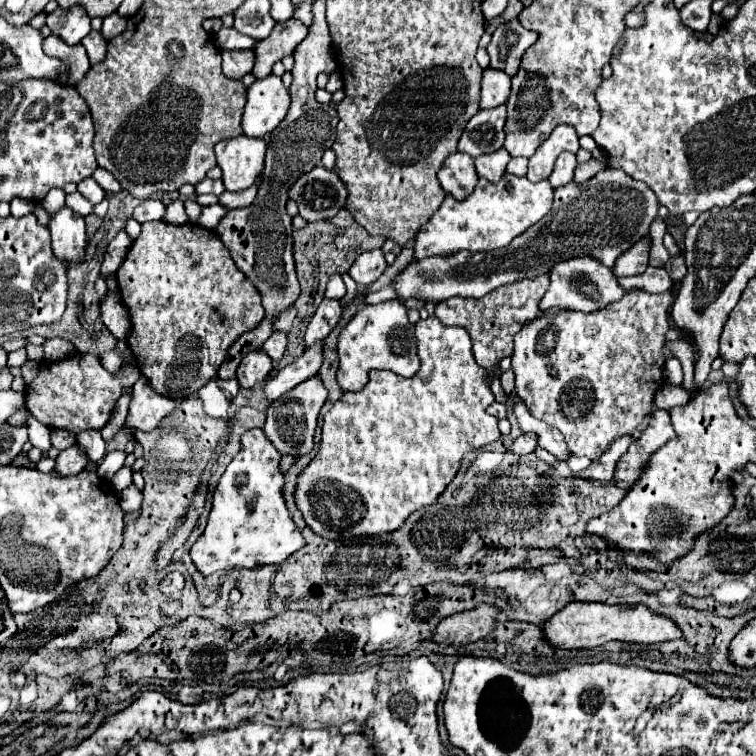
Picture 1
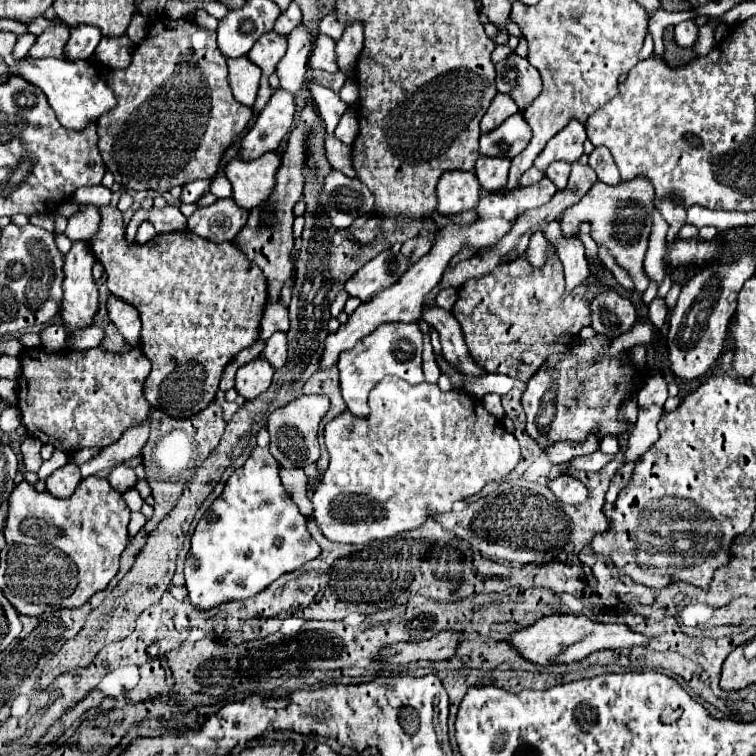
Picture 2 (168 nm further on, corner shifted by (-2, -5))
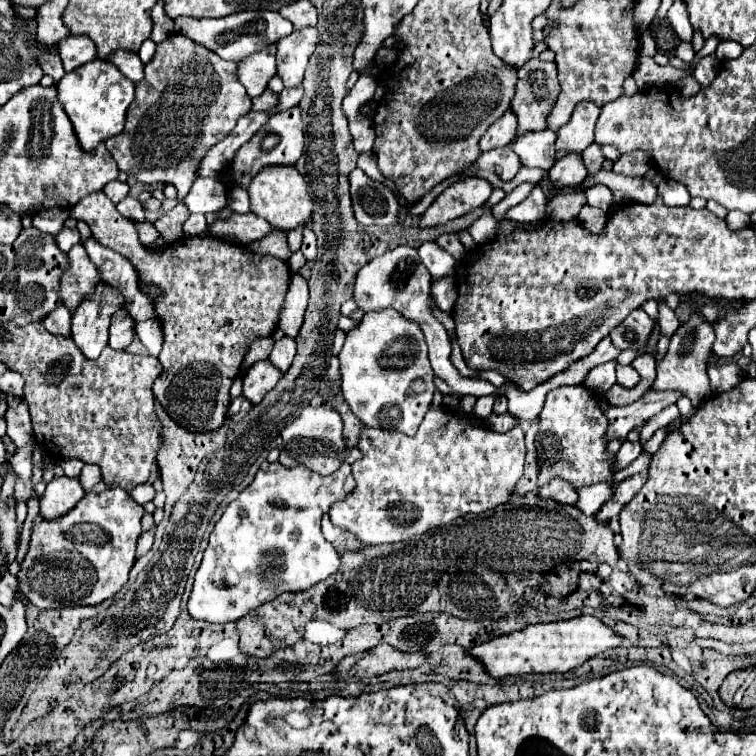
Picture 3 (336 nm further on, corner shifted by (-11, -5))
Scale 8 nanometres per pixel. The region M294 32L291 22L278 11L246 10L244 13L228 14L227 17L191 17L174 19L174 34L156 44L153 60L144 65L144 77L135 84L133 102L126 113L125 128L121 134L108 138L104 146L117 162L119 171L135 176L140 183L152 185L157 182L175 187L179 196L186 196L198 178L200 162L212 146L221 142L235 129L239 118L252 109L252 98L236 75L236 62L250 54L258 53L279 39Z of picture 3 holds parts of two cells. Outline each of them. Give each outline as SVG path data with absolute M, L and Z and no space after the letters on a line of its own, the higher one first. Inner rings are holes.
M246 10L244 13L228 14L227 17L191 17L187 15L174 19L174 34L192 39L207 50L215 52L223 60L240 62L250 54L258 53L269 45L276 45L279 39L294 32L291 22L278 11Z
M178 34L156 44L153 60L144 65L144 77L135 84L134 99L127 110L123 132L104 142L119 171L135 176L138 182L147 185L155 182L171 184L179 196L186 196L198 178L200 162L208 150L229 136L239 118L252 109L252 98L239 82L236 66L237 63L223 60L207 47Z

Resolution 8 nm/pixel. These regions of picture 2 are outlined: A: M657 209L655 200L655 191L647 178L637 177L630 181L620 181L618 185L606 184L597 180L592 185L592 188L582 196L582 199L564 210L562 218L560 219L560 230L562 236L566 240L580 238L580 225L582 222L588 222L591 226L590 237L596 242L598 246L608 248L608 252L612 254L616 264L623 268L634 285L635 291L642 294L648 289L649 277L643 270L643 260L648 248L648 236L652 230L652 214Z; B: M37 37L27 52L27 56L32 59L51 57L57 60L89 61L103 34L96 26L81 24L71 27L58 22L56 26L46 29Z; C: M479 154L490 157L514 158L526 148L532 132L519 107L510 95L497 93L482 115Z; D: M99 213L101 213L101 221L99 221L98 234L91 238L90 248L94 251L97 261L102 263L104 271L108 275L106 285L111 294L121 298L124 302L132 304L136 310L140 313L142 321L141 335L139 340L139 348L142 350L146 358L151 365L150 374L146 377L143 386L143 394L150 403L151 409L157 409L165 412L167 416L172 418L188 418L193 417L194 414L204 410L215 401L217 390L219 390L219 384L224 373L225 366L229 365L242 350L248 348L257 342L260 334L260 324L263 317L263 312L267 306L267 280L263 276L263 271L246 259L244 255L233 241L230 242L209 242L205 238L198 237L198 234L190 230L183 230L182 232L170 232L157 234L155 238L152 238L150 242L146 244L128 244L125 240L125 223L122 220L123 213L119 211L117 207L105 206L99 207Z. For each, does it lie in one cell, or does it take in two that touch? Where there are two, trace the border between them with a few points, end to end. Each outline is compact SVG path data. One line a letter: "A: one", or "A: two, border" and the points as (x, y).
A: one
B: two, border (67, 26), (69, 37), (64, 46), (67, 58)
C: two, border (518, 112), (511, 113), (495, 127), (482, 134)
D: one

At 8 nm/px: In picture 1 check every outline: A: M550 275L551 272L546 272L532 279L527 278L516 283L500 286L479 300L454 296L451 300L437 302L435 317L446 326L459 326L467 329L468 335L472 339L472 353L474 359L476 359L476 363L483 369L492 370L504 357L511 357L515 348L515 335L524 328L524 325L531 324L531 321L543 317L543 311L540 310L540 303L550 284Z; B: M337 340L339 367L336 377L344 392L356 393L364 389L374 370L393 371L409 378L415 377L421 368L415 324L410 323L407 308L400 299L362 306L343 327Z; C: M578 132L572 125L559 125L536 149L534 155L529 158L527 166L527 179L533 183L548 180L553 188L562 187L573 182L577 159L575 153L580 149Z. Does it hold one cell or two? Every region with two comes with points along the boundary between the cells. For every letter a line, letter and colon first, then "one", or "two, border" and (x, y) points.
A: one
B: one
C: two, border (574, 154), (568, 151), (562, 152), (555, 159), (547, 179)

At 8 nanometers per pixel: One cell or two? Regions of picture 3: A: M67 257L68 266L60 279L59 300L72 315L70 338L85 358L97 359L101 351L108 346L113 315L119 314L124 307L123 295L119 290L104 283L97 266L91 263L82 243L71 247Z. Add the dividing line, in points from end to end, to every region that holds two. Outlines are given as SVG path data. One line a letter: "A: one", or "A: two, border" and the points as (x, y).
A: two, border (103, 283), (101, 282), (89, 296), (85, 297), (77, 305), (72, 315)

